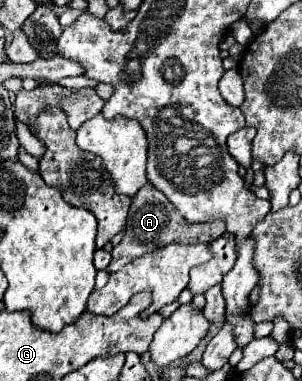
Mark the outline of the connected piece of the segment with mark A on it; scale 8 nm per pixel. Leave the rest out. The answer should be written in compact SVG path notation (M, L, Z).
M145 185L135 197L133 197L133 203L131 203L131 209L129 209L129 217L127 217L127 227L125 227L125 235L121 239L119 245L113 247L111 255L111 263L109 267L105 269L107 273L113 273L113 271L119 271L123 265L131 263L133 259L149 253L149 251L155 251L157 247L165 247L173 241L177 243L197 243L197 239L203 239L203 225L191 225L185 221L185 217L181 217L181 213L173 207L173 203L169 203L169 199L153 189L153 185Z

